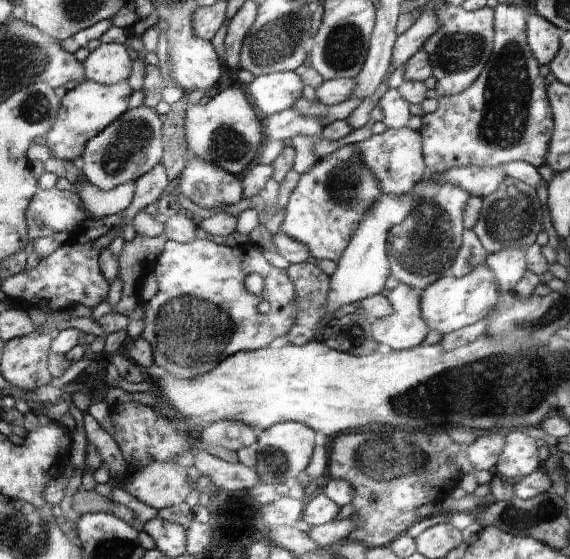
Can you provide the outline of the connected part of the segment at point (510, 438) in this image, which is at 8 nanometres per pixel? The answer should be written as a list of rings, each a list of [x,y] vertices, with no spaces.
[[[511,430],[505,436],[505,445],[493,472],[508,481],[532,473],[542,466],[538,458],[536,440],[523,430]]]

